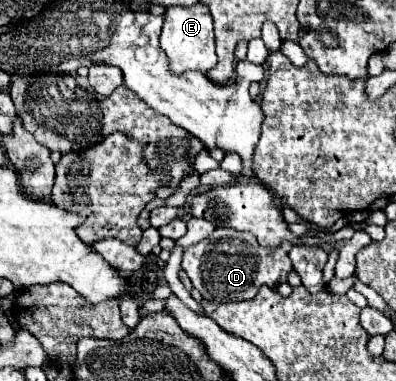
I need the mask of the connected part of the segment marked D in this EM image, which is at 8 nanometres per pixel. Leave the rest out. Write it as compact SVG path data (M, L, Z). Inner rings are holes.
M216 227L204 241L188 247L182 257L182 269L188 273L192 285L206 301L250 301L262 285L276 289L288 279L292 263L284 247L266 249L252 233L242 233L230 227Z

